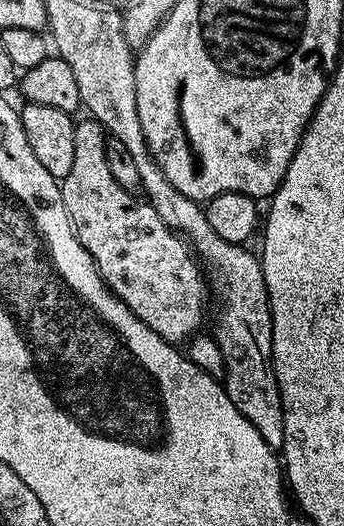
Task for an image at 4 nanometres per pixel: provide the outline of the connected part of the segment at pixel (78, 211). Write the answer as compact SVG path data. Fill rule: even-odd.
M91 119L75 122L74 164L60 181L62 203L72 220L72 229L82 247L86 247L86 251L94 259L102 279L116 298L126 303L126 307L130 307L130 311L134 311L134 315L138 315L138 319L142 319L146 327L153 329L163 341L187 342L201 332L204 304L208 297L210 301L209 282L205 274L204 277L200 274L201 262L187 240L173 233L170 227L166 227L166 223L162 223L158 211L154 211L147 199L141 199L133 190L123 189L118 179L110 175L110 167L106 167L105 140L106 130L98 122Z

